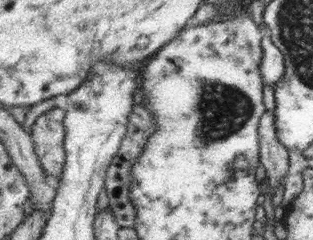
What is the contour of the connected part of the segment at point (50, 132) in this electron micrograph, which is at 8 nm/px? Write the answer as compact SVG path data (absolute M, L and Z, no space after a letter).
M57 107L45 113L33 128L41 164L46 172L57 179L57 182L65 175L65 166L68 163L67 116L68 112L65 108Z

